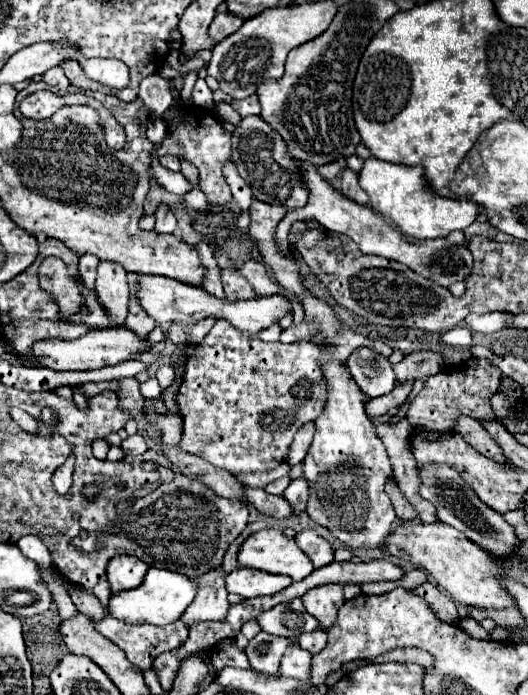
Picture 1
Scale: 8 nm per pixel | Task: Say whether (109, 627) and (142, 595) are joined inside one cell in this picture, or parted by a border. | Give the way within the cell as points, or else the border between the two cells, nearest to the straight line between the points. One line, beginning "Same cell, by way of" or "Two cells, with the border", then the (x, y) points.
Two cells, with the border (107, 614), (118, 621), (128, 623), (128, 625), (148, 624), (166, 626), (180, 620)

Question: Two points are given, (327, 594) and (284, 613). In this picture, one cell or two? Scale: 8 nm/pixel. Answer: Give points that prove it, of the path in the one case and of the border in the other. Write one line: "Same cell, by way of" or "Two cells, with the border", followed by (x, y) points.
Two cells, with the border (301, 598), (301, 602), (303, 606), (306, 608), (306, 611), (308, 611), (310, 615), (313, 615), (317, 619), (317, 622), (319, 623), (320, 627)

